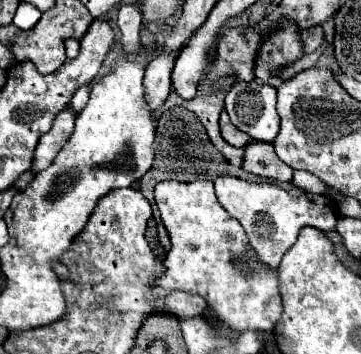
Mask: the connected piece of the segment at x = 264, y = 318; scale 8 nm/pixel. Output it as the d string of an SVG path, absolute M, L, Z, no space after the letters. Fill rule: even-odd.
M201 179L193 183L161 181L155 187L155 201L171 237L165 273L145 295L155 313L161 311L157 299L165 299L173 291L187 291L205 297L217 317L237 333L247 329L273 331L283 313L277 271L263 269L255 261L243 227L219 205L213 183Z

